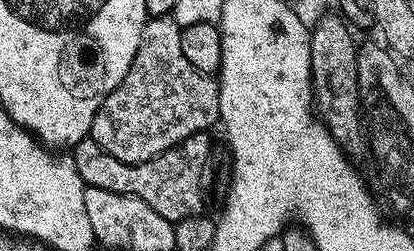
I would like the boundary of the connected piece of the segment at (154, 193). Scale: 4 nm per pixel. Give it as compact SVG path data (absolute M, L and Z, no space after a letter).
M208 133L192 134L157 158L146 162L124 162L99 148L99 144L95 144L90 136L84 138L78 146L72 147L71 157L86 186L107 188L107 192L135 196L143 200L143 204L151 204L151 208L155 208L159 216L175 223L187 220L187 216L195 216L206 209L201 177L205 174L205 161L209 158L209 137Z

